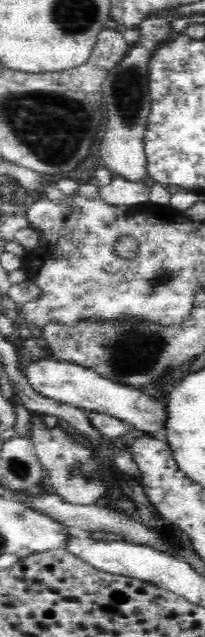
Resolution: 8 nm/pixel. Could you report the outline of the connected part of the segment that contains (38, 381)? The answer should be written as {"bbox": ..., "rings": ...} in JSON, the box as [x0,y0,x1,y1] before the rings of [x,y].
{"bbox":[24,358,165,432],"rings":[[[37,358],[32,361],[24,372],[33,387],[41,396],[71,404],[85,411],[97,411],[131,422],[137,430],[157,432],[165,422],[165,403],[153,400],[151,396],[139,392],[137,388],[129,388],[119,382],[98,375],[95,371],[81,367],[75,363],[55,359]]]}

